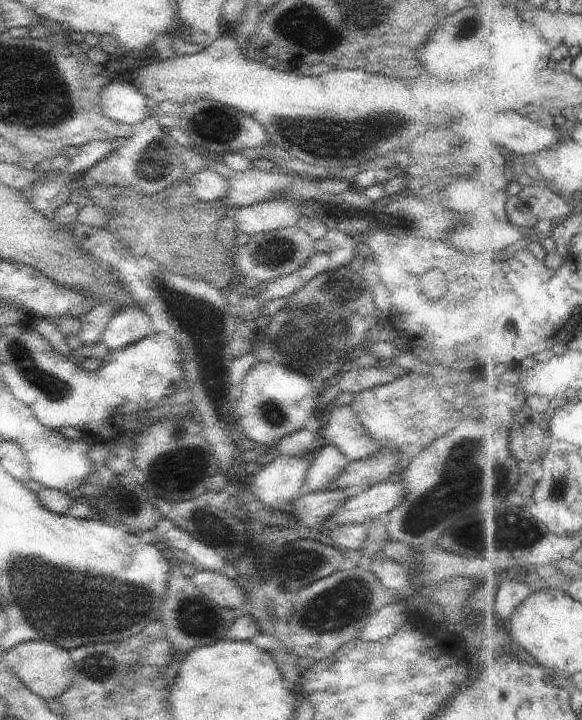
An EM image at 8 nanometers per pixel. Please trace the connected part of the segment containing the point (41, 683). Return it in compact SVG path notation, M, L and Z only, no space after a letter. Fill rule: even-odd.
M28 640L20 644L14 644L3 655L1 663L5 667L11 668L26 688L30 688L34 694L38 694L46 702L54 700L62 692L66 692L76 674L70 651L50 641Z

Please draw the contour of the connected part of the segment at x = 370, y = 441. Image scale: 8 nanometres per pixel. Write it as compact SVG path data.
M326 401L323 403L332 406L332 416L322 432L324 444L336 444L351 461L374 456L380 450L380 442L368 434L350 405L336 406Z

